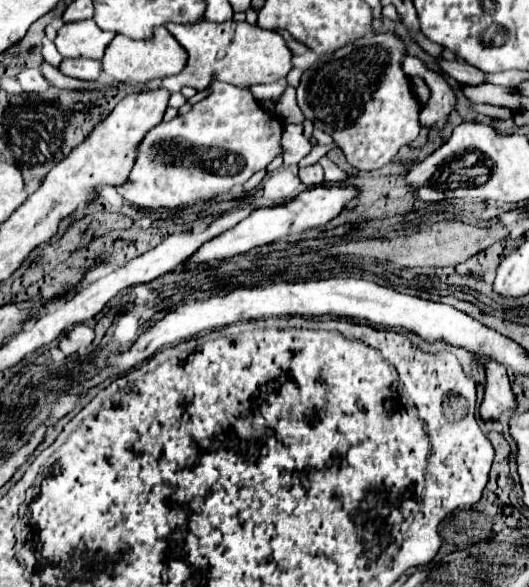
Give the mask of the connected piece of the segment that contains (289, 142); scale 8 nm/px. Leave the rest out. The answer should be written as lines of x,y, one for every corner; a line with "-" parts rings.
287,124
284,126
281,144
284,148
283,164
289,166
298,164
312,150
312,146
303,134
302,124

